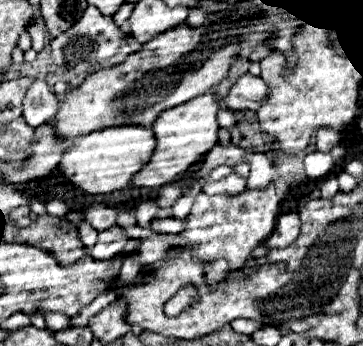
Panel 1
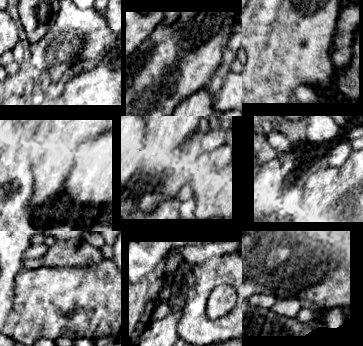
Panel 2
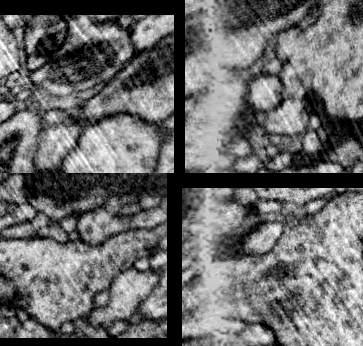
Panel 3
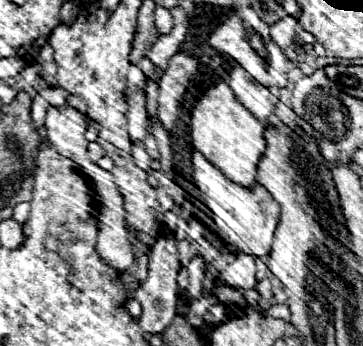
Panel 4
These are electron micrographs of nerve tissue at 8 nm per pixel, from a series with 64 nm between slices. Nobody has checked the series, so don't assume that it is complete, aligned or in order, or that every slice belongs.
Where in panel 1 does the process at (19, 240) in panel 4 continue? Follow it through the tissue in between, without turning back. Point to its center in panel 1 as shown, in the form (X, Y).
(268, 336)

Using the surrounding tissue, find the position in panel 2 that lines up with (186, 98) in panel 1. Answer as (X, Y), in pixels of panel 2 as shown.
(175, 106)

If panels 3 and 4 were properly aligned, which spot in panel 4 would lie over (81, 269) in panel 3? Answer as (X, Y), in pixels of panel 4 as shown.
(98, 73)

